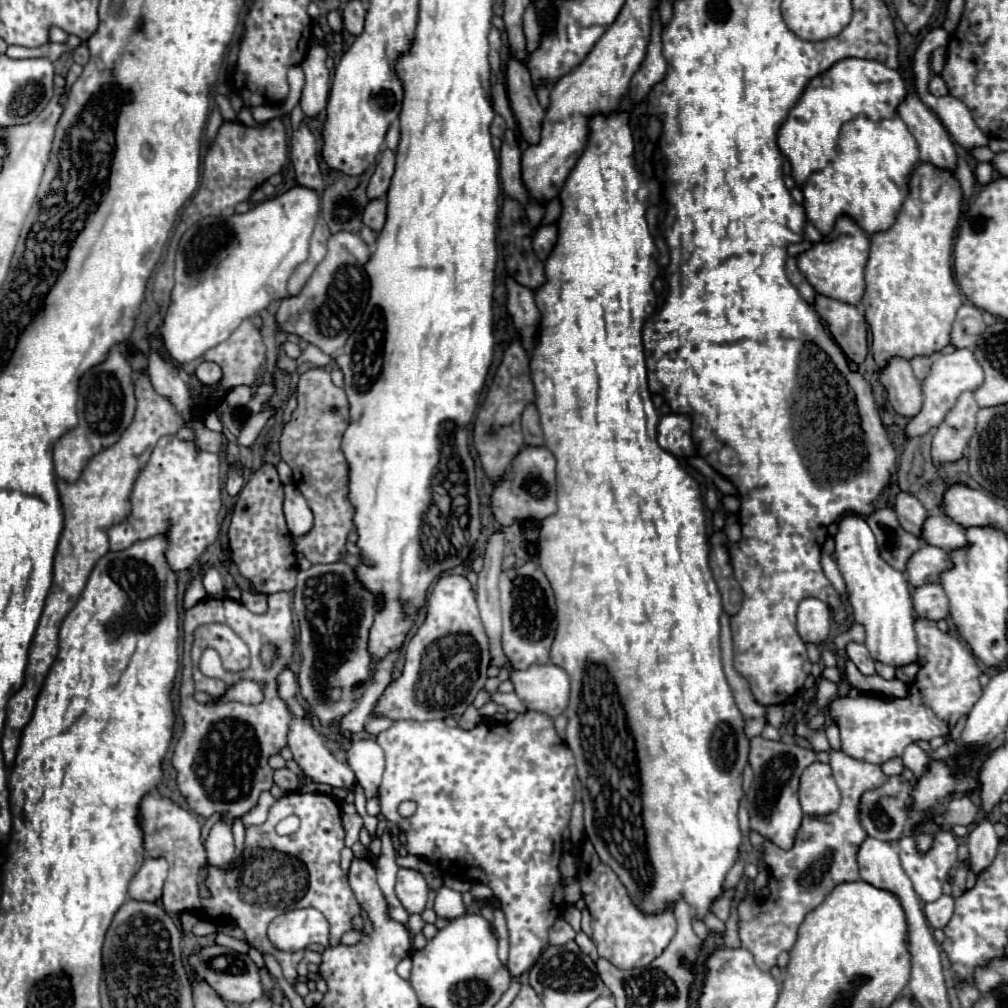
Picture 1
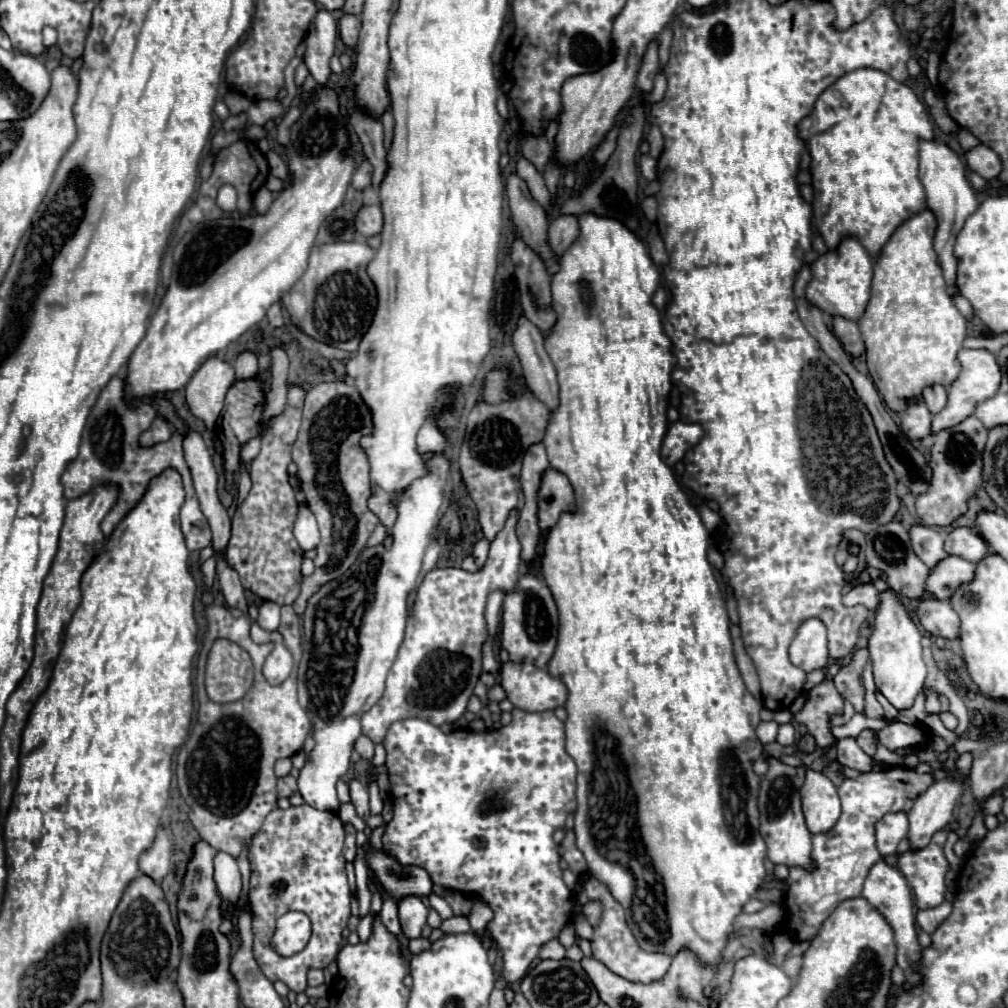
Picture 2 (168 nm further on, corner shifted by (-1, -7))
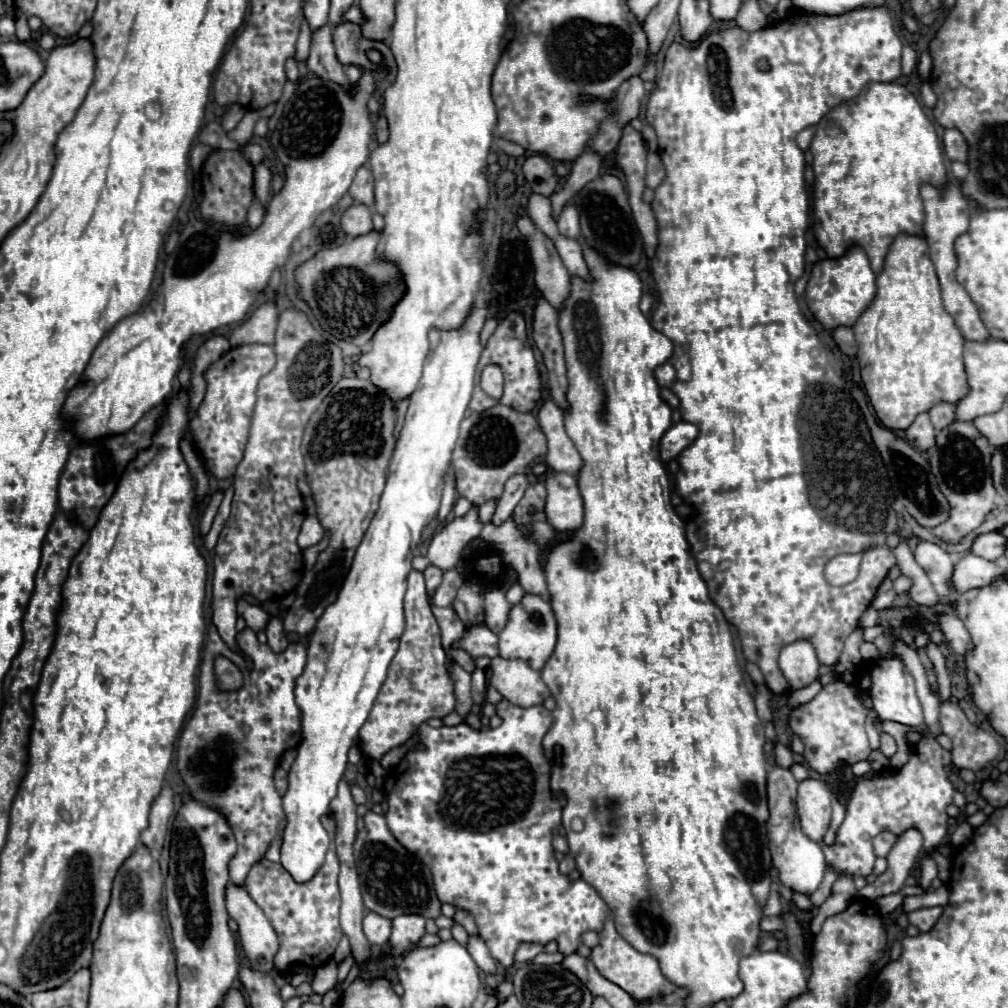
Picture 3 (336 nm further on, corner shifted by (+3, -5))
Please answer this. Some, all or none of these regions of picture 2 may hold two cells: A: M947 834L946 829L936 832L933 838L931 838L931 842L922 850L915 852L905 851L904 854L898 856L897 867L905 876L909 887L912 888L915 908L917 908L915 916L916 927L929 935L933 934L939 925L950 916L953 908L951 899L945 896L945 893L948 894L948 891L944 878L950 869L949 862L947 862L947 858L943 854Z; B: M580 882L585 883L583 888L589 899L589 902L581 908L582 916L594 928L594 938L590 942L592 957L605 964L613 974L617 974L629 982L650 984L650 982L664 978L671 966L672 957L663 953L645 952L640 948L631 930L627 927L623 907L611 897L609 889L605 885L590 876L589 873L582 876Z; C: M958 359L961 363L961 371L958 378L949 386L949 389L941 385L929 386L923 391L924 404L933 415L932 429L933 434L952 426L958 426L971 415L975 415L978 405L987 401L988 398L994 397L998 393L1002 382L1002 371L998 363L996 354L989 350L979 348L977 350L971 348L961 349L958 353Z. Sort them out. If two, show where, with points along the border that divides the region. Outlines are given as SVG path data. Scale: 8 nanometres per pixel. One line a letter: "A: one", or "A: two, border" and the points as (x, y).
A: two, border (948, 899), (933, 907), (917, 909)
B: two, border (589, 901), (597, 899), (603, 909), (601, 918), (594, 929)
C: two, border (947, 389), (946, 404), (934, 414)

